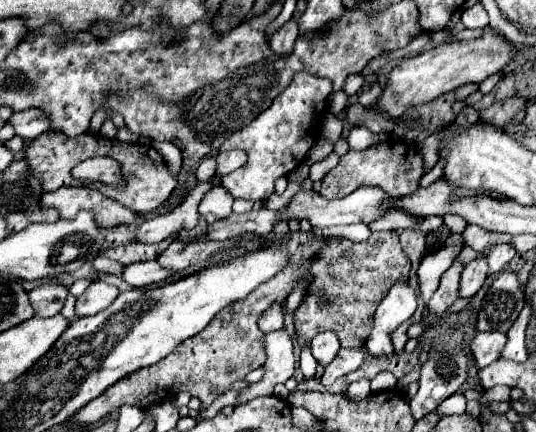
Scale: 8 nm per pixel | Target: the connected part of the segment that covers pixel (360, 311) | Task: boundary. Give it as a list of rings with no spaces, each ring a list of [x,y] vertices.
[[[373,232],[373,236],[367,242],[351,242],[345,238],[333,238],[327,242],[315,256],[315,266],[311,266],[311,274],[315,274],[315,282],[311,282],[311,290],[305,294],[301,306],[295,312],[295,336],[299,346],[307,346],[311,338],[315,338],[319,332],[333,330],[341,342],[343,348],[359,348],[363,342],[367,342],[367,336],[373,330],[373,316],[383,300],[383,294],[387,294],[387,286],[395,282],[395,278],[407,278],[411,262],[405,256],[403,248],[399,246],[399,240],[395,240],[395,232]]]

